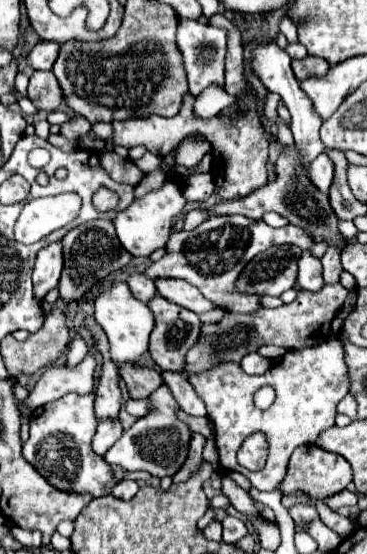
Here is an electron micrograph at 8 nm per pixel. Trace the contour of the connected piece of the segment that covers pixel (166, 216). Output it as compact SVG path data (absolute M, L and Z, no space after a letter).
M168 179L160 191L152 191L142 199L136 199L128 209L120 211L118 217L114 219L116 233L122 247L130 251L134 257L148 257L156 249L164 247L172 233L172 219L182 213L184 205L186 205L186 199L182 195L182 187L174 179Z

